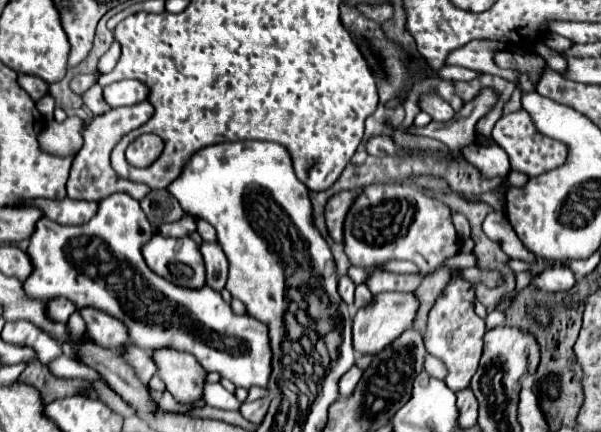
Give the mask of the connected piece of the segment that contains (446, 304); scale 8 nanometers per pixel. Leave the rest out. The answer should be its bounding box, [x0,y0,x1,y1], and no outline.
[425,270,485,392]

